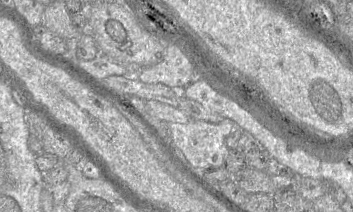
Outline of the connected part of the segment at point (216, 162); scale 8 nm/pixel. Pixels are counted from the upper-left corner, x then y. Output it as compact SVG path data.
M224 118L219 123L190 120L188 123L170 123L174 145L186 160L197 169L225 165L229 148L226 138L235 127L235 122Z

